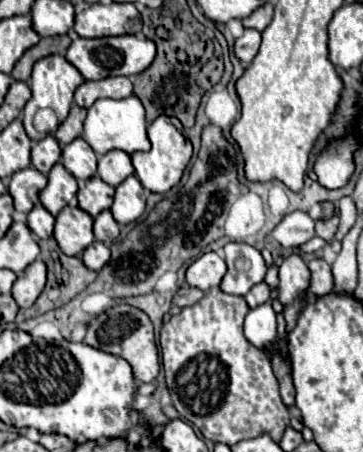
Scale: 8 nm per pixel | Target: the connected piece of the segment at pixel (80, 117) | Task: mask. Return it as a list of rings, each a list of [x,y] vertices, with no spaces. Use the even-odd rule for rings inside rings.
[[[72,104],[68,118],[58,126],[58,130],[54,132],[54,138],[56,138],[62,146],[68,144],[70,140],[74,140],[74,138],[78,138],[78,136],[82,134],[82,130],[84,130],[84,120],[86,120],[86,110],[80,108],[80,106],[76,106],[76,104]]]

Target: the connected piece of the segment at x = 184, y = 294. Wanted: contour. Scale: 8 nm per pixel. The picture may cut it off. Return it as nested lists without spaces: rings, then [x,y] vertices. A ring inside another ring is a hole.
[[[182,284],[182,286],[180,286],[180,290],[178,290],[178,292],[176,292],[176,296],[174,296],[174,304],[176,304],[178,308],[192,306],[192,304],[196,304],[202,296],[204,296],[204,292],[202,292],[202,290],[192,288],[192,286],[188,286],[188,284]]]

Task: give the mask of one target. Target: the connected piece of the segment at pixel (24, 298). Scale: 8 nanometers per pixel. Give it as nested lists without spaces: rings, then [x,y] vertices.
[[[38,258],[30,264],[12,286],[12,296],[20,308],[30,308],[46,284],[46,264]]]

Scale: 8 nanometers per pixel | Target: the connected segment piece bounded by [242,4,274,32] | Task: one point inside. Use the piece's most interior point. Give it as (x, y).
(262, 17)

